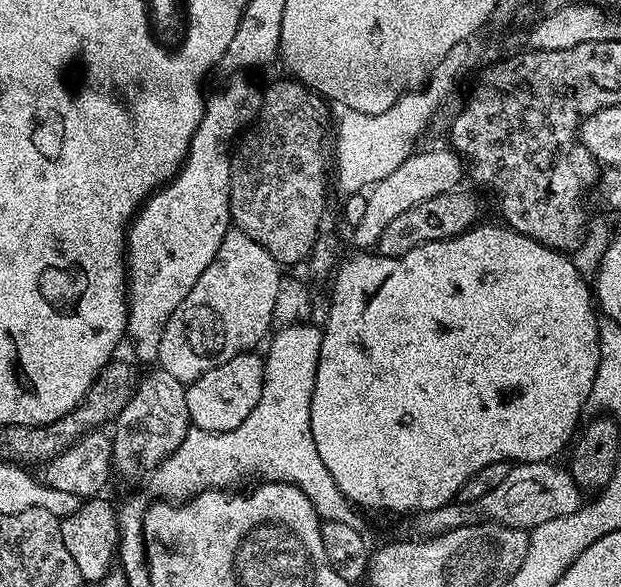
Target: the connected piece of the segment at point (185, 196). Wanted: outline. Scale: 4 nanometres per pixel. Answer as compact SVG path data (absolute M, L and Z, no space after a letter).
M237 75L227 82L225 89L217 91L213 97L209 96L204 102L204 117L198 123L198 131L194 131L192 142L188 148L188 153L184 157L184 164L176 173L175 177L166 185L161 185L155 193L148 194L146 200L136 210L136 216L132 218L126 229L126 272L128 274L128 328L126 330L129 338L136 337L132 341L132 349L144 361L155 362L158 358L158 347L162 347L162 329L168 322L168 314L173 313L180 306L182 299L190 295L194 283L198 283L198 275L210 267L214 259L216 249L222 247L222 239L229 231L228 224L232 222L232 212L230 211L230 179L232 178L232 158L234 156L234 146L238 138L251 126L256 119L256 114L260 112L260 102L262 100L261 86L256 86L254 82L247 81L247 76Z

